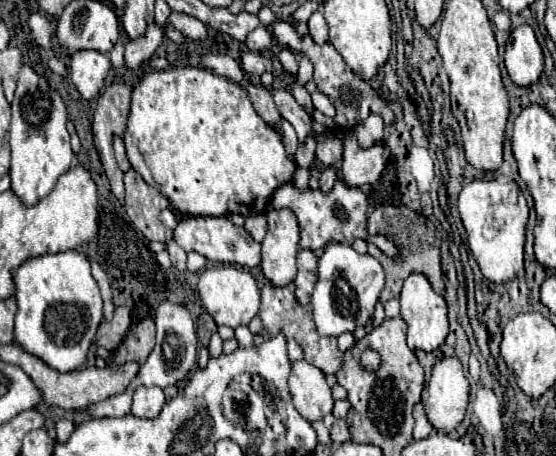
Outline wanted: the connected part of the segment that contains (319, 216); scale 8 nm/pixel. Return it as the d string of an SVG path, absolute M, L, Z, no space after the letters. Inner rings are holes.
M336 181L332 193L324 195L320 193L320 189L316 191L294 191L290 185L280 187L274 195L272 195L272 203L276 209L280 207L290 207L298 219L298 227L300 227L300 249L310 249L314 253L318 253L320 249L324 249L324 245L328 245L330 241L338 241L344 245L352 245L354 239L362 237L366 239L366 211L368 211L368 195L362 189L348 189L342 181ZM340 207L346 211L344 219L338 219L334 209Z

